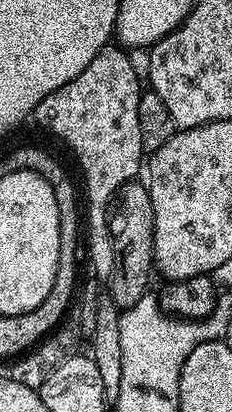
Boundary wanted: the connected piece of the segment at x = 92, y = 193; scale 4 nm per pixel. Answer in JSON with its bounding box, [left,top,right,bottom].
[33,44,145,280]

